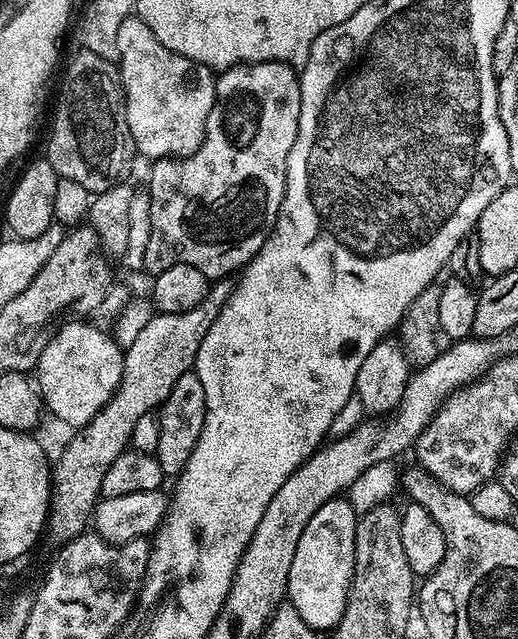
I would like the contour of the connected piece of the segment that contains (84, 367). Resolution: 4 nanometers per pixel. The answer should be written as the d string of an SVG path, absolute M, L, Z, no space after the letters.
M75 318L64 323L49 346L45 346L37 365L37 387L42 407L46 411L48 408L71 430L90 424L123 383L123 354L124 349L116 344L114 335L101 332L90 322Z

